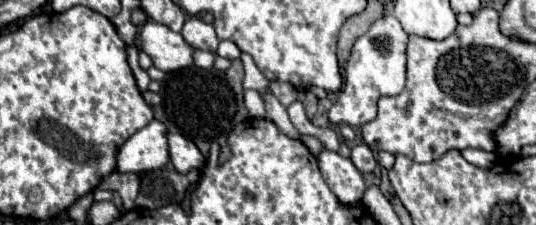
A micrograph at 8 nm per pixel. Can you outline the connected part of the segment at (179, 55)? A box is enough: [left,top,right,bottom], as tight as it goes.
[140,20,192,72]

